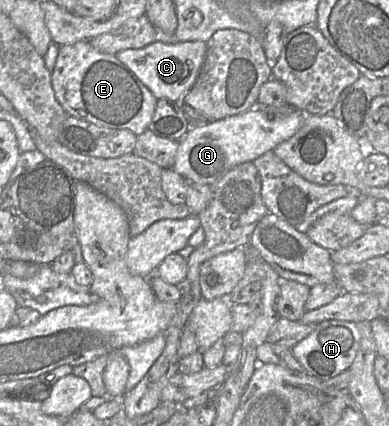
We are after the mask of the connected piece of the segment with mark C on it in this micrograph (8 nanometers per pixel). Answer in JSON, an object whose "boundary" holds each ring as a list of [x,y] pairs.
{"boundary":[[[155,41],[144,48],[126,49],[115,56],[125,64],[157,99],[182,100],[195,84],[203,66],[207,43],[187,41],[164,43]]]}

